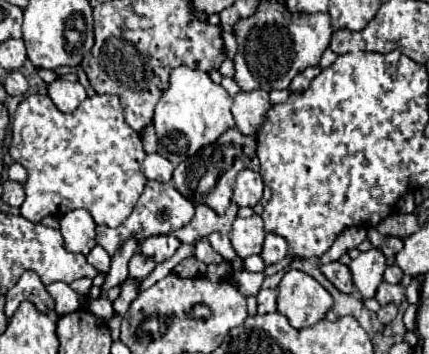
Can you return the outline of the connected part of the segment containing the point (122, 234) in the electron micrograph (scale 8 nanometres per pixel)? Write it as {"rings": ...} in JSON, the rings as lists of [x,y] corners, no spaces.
{"rings":[[[148,181],[144,193],[140,195],[138,203],[134,205],[132,213],[128,215],[128,219],[122,225],[118,225],[118,227],[96,225],[96,243],[102,245],[108,251],[108,255],[112,257],[126,239],[134,237],[140,243],[154,235],[166,235],[166,233],[176,231],[176,229],[184,227],[186,223],[190,223],[192,217],[194,217],[194,205],[190,205],[190,201],[186,201],[186,197],[182,197],[170,183]]]}

